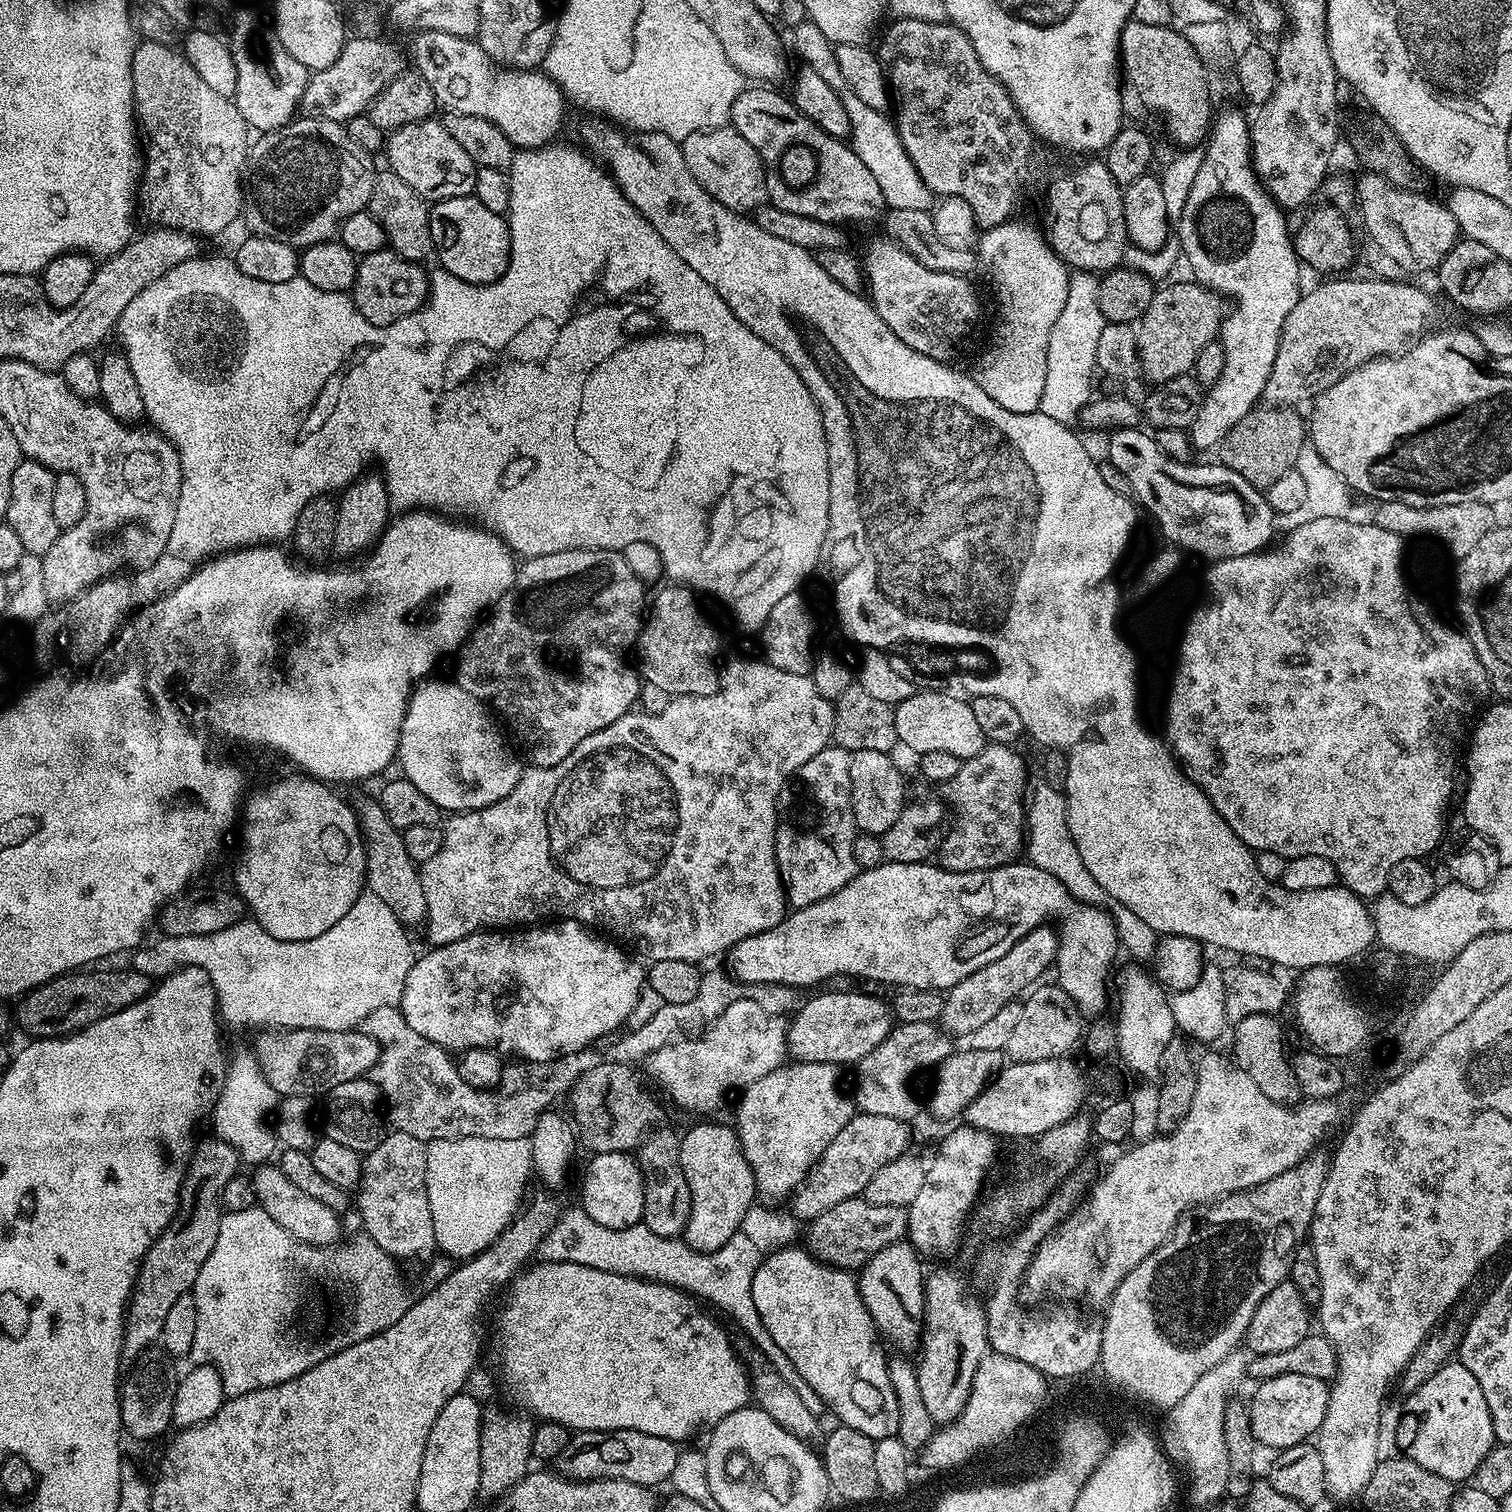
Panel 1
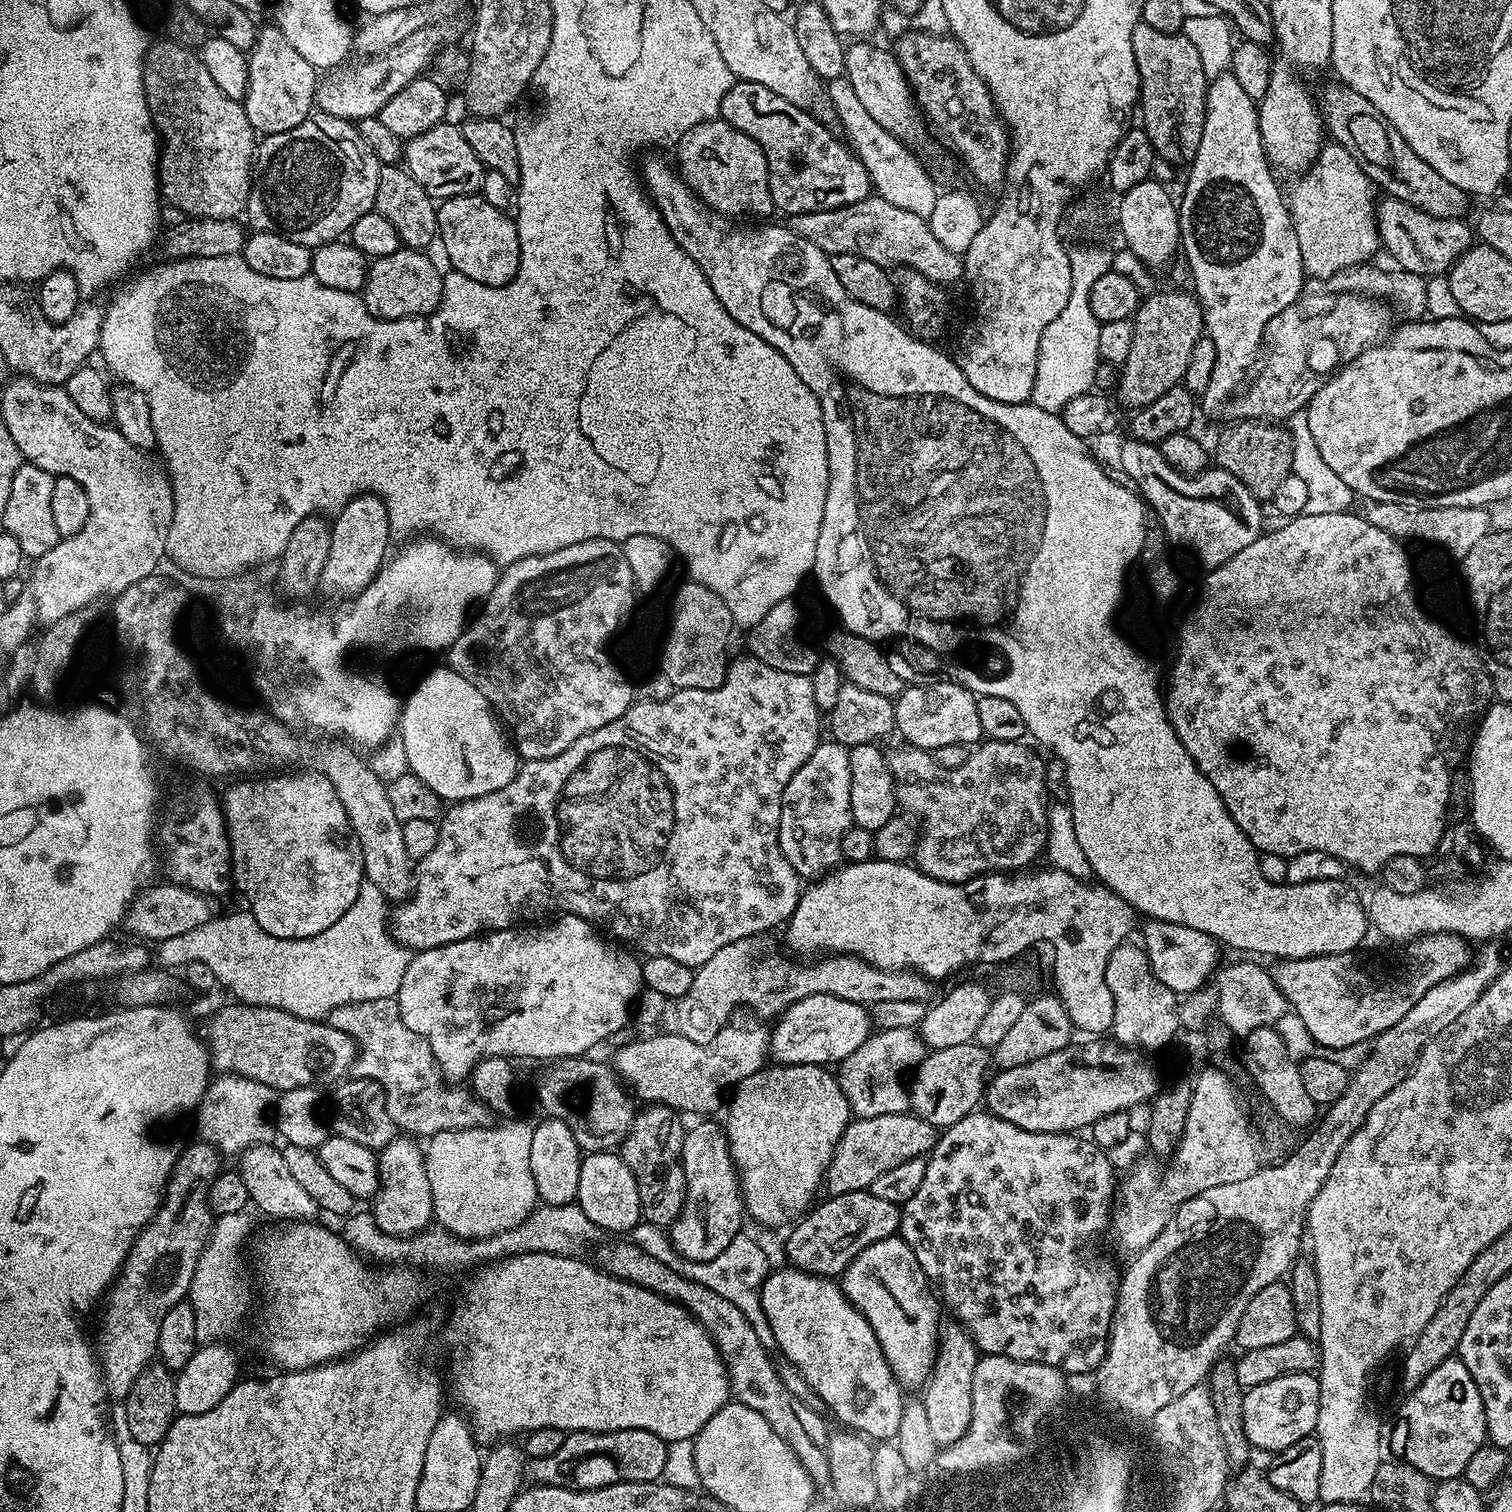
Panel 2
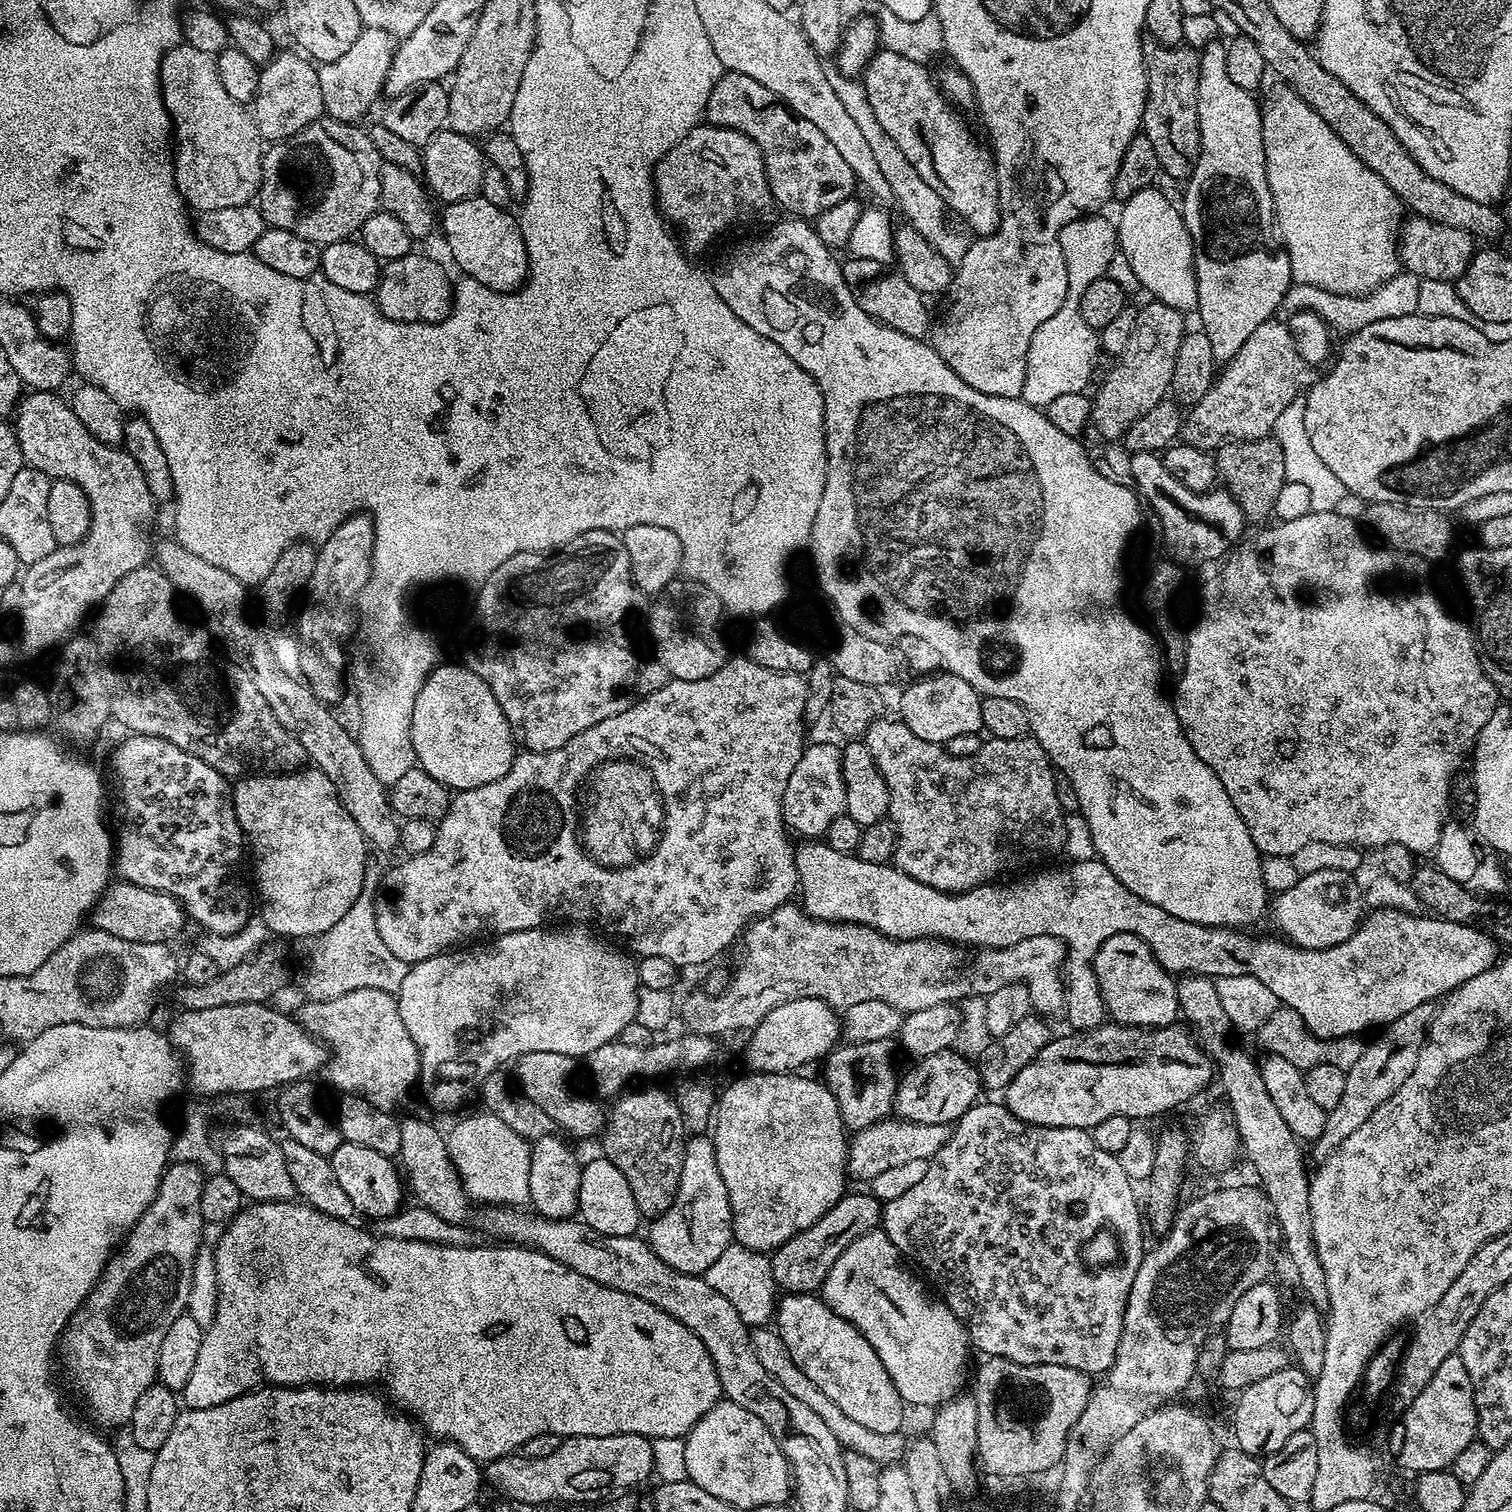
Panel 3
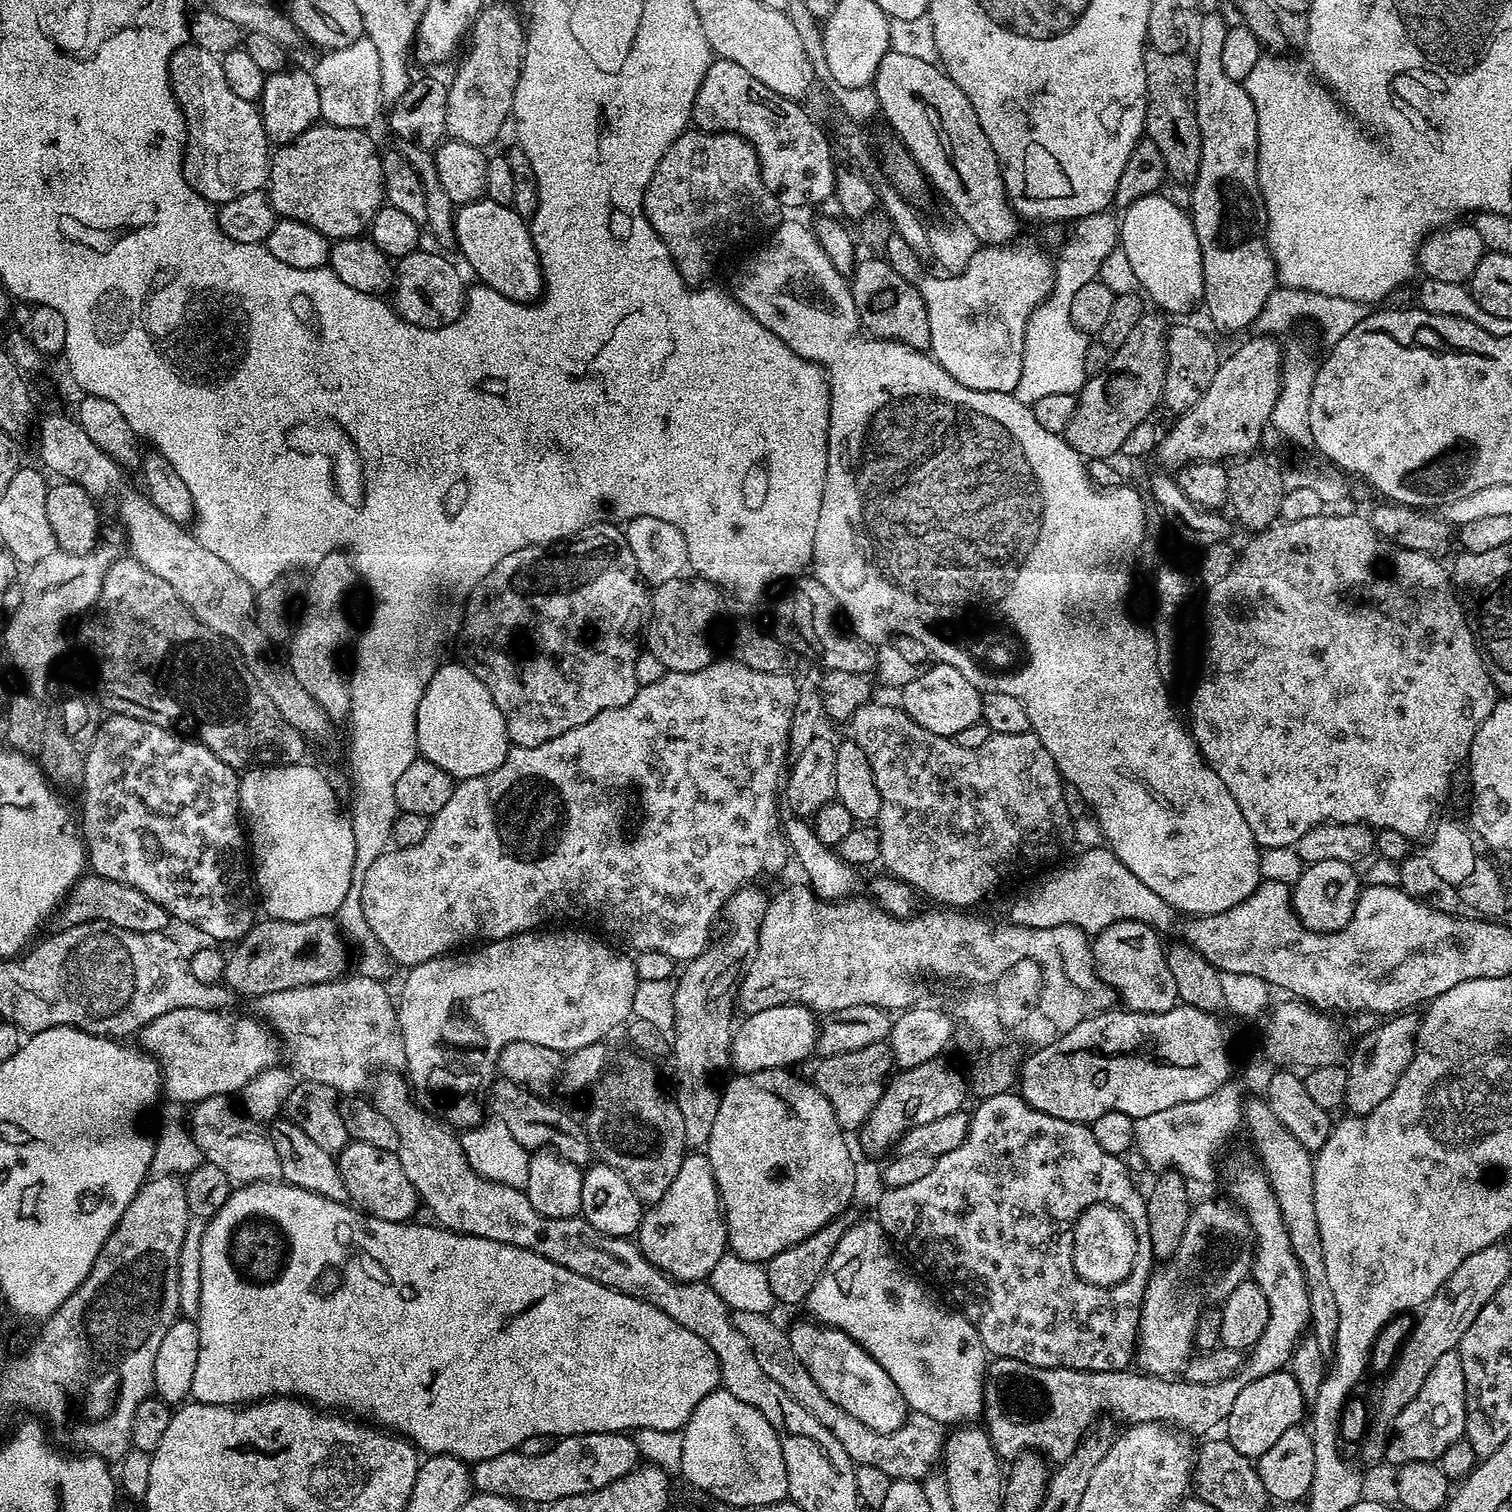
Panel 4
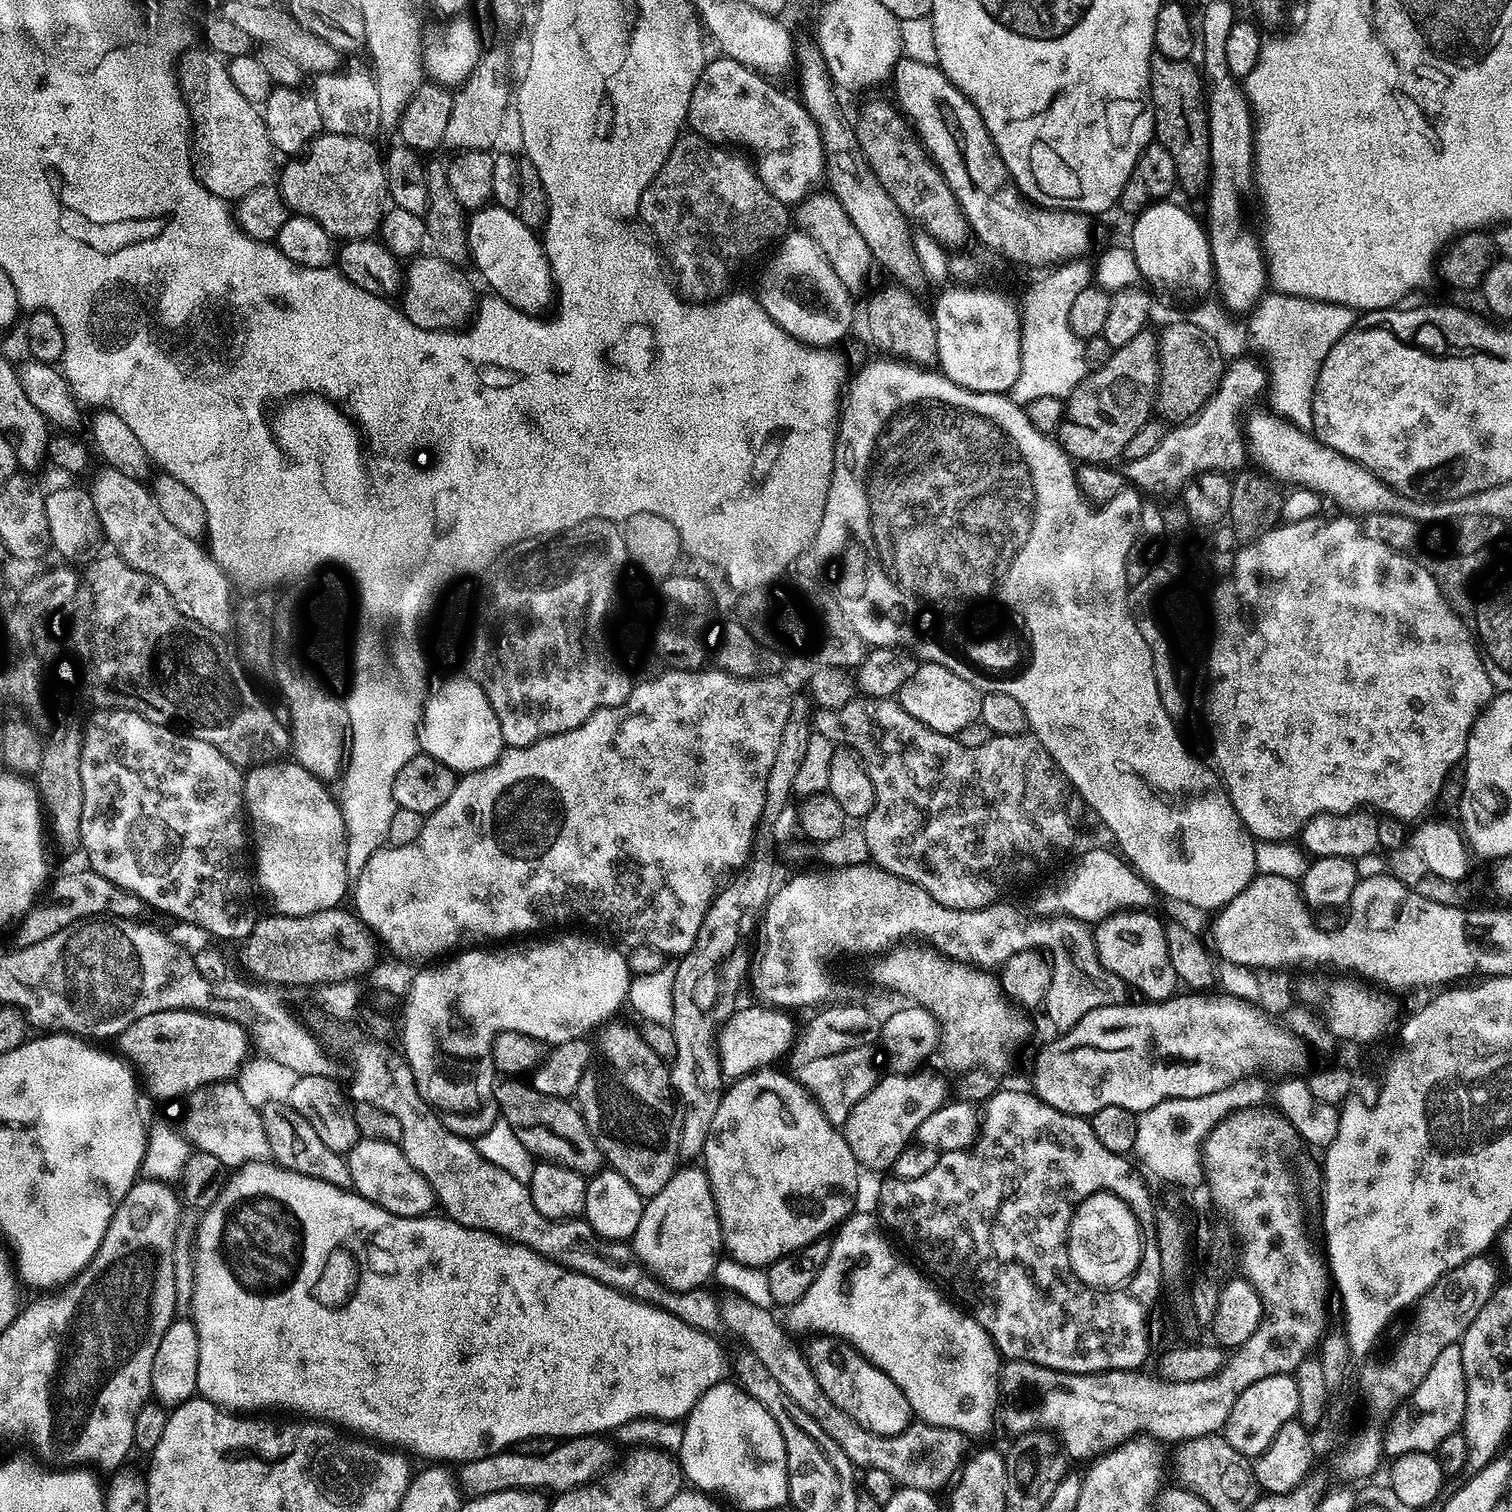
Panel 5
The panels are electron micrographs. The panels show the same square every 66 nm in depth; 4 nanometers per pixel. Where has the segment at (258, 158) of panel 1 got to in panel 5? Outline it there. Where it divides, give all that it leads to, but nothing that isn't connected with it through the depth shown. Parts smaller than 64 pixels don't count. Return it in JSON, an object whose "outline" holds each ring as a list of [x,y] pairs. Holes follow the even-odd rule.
{"outline":[[[324,132],[308,145],[299,158],[292,158],[280,172],[278,187],[289,209],[297,216],[308,216],[337,241],[366,240],[379,229],[386,204],[386,181],[381,153],[376,153],[371,139]]]}

